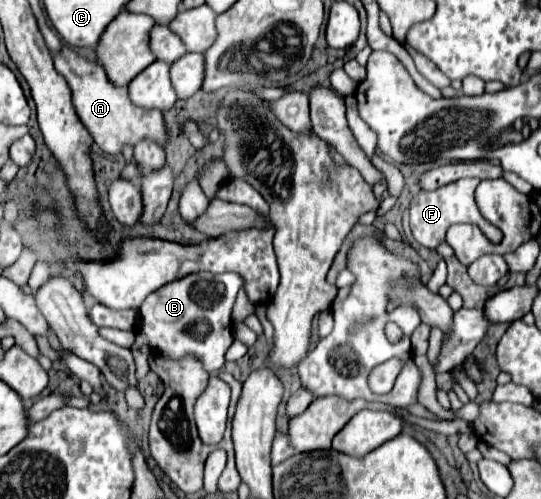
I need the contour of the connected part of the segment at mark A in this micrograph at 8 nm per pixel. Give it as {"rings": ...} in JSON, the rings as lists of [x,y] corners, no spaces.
{"rings":[[[64,46],[60,54],[54,54],[54,66],[58,68],[58,72],[62,72],[68,86],[72,88],[72,104],[76,108],[76,114],[102,152],[120,154],[124,146],[134,148],[142,140],[154,140],[156,144],[164,146],[166,122],[162,112],[136,108],[128,98],[128,88],[110,84],[104,68],[100,68],[96,62],[86,62],[74,50]]]}

